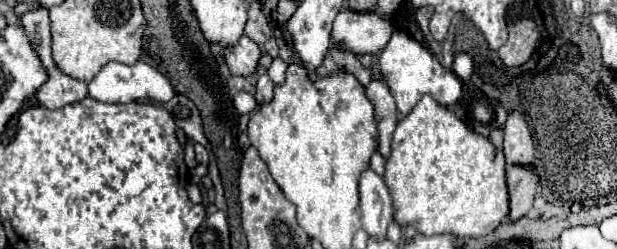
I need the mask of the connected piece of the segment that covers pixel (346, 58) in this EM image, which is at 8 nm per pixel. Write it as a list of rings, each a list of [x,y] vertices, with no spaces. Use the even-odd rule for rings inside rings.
[[[331,44],[323,64],[317,68],[317,76],[327,76],[329,72],[333,72],[337,68],[345,68],[347,72],[353,72],[357,76],[357,80],[361,80],[361,84],[365,84],[365,86],[371,82],[371,72],[361,66],[361,62],[357,60],[357,56],[353,52],[341,48],[339,44]]]

